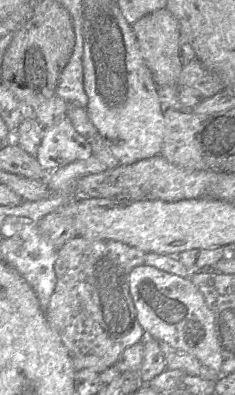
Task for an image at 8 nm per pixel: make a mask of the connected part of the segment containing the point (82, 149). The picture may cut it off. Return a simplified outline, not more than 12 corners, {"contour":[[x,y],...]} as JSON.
{"contour":[[67,118],[43,127],[35,158],[47,172],[91,156]]}

